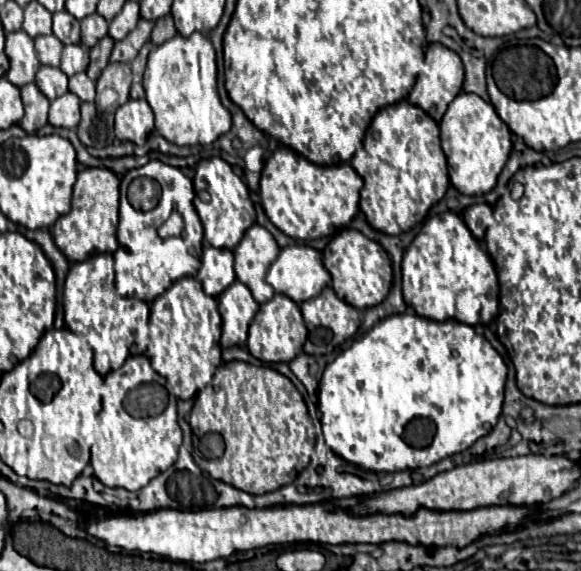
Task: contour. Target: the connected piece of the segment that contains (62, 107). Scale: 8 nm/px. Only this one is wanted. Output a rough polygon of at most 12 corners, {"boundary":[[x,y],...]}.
{"boundary":[[65,93],[51,101],[49,123],[75,129],[81,99]]}

